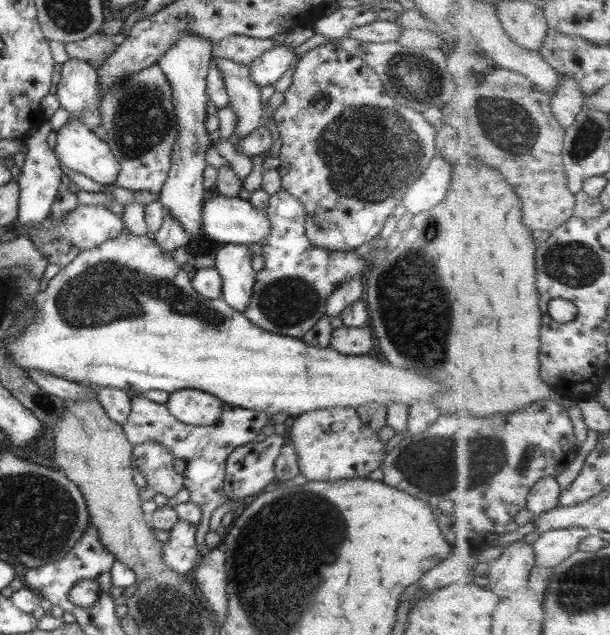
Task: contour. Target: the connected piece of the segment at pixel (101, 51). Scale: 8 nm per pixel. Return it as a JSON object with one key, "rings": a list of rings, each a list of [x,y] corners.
{"rings":[[[99,32],[88,36],[84,40],[70,44],[64,43],[62,46],[68,57],[87,63],[93,62],[94,70],[98,70],[100,64],[106,61],[110,53],[116,49],[110,38],[104,38]]]}

